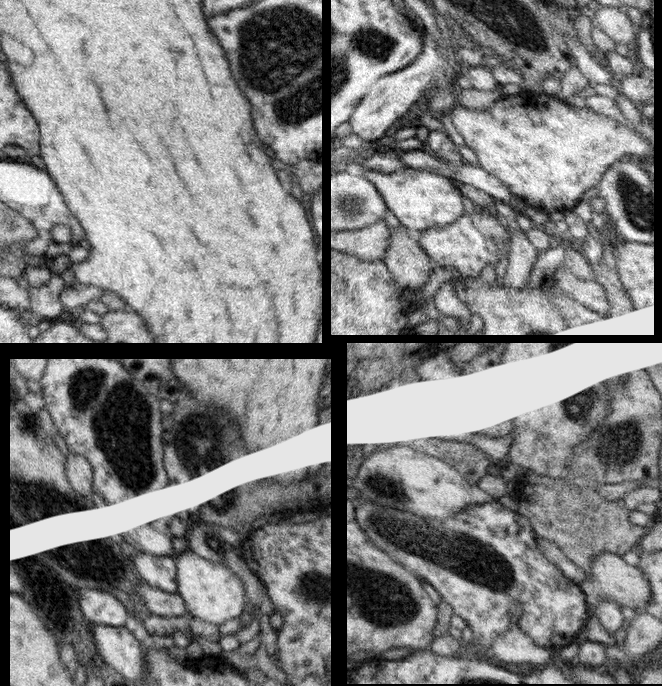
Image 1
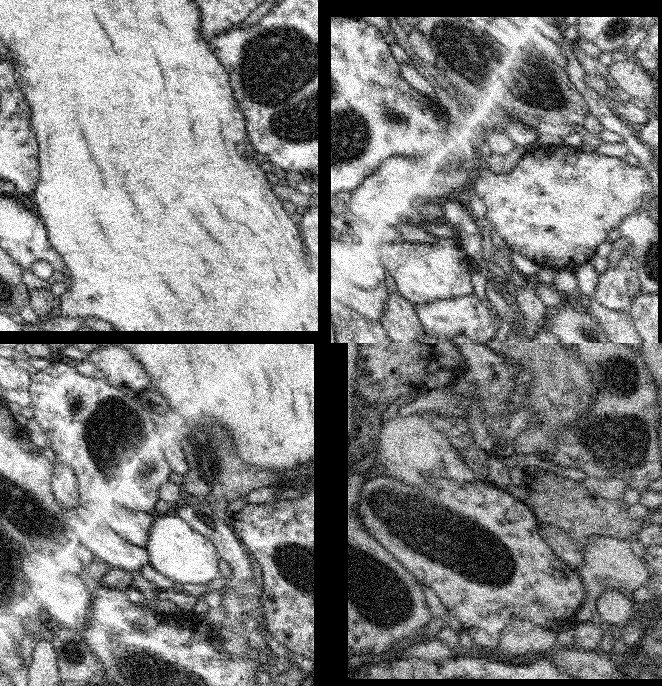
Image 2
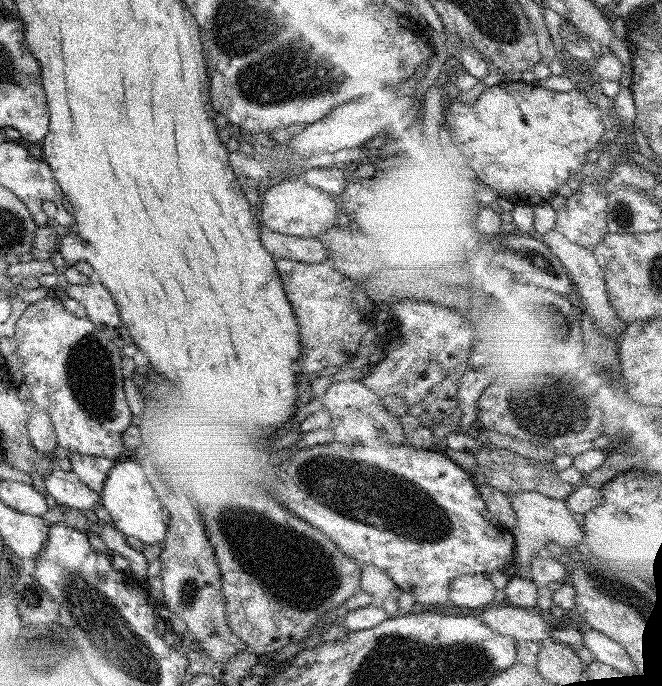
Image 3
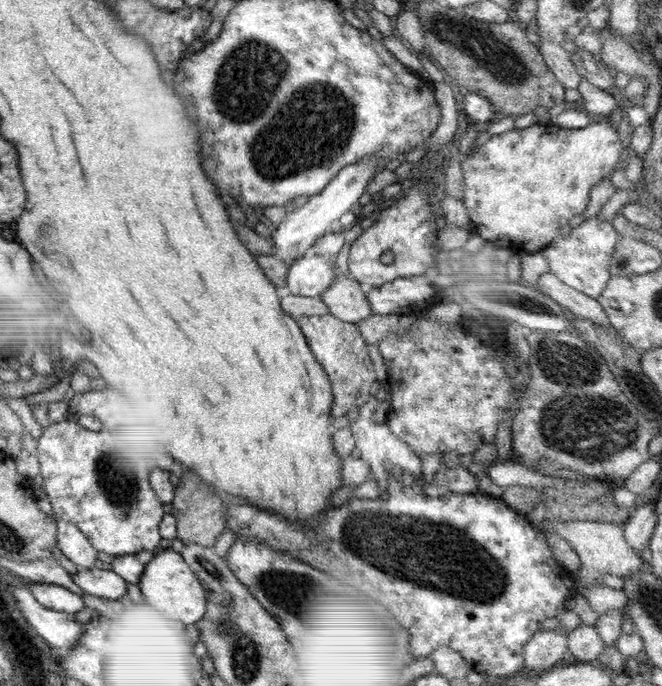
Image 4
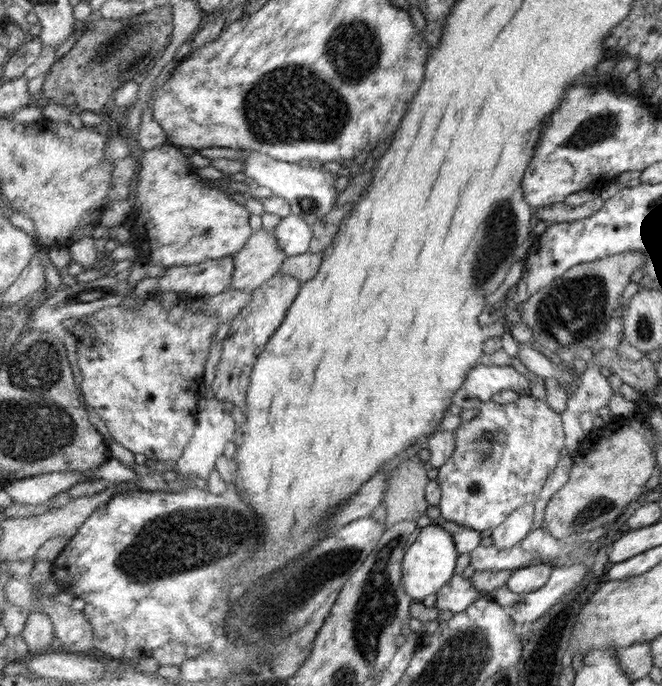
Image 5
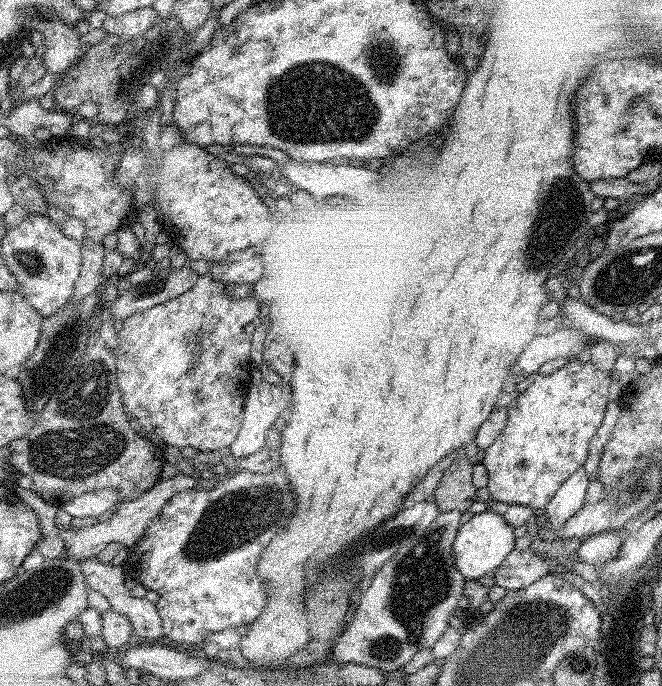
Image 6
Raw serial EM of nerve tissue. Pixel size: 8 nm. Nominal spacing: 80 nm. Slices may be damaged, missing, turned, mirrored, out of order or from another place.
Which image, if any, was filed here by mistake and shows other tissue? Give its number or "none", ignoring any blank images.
none

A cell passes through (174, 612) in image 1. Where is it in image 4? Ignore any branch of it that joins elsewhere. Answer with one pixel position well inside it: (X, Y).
(103, 583)

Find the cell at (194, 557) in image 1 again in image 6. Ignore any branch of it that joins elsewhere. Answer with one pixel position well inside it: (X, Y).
(481, 542)

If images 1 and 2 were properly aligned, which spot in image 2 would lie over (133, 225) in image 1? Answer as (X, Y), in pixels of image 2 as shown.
(118, 250)

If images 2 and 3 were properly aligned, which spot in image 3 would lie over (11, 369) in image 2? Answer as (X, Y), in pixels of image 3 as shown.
(3, 301)

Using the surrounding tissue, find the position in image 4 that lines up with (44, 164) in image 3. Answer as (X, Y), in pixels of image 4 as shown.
(18, 244)

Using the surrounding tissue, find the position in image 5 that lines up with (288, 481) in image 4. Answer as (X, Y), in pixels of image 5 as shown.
(303, 472)

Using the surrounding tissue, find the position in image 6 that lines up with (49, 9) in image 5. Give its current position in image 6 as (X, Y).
(46, 26)

